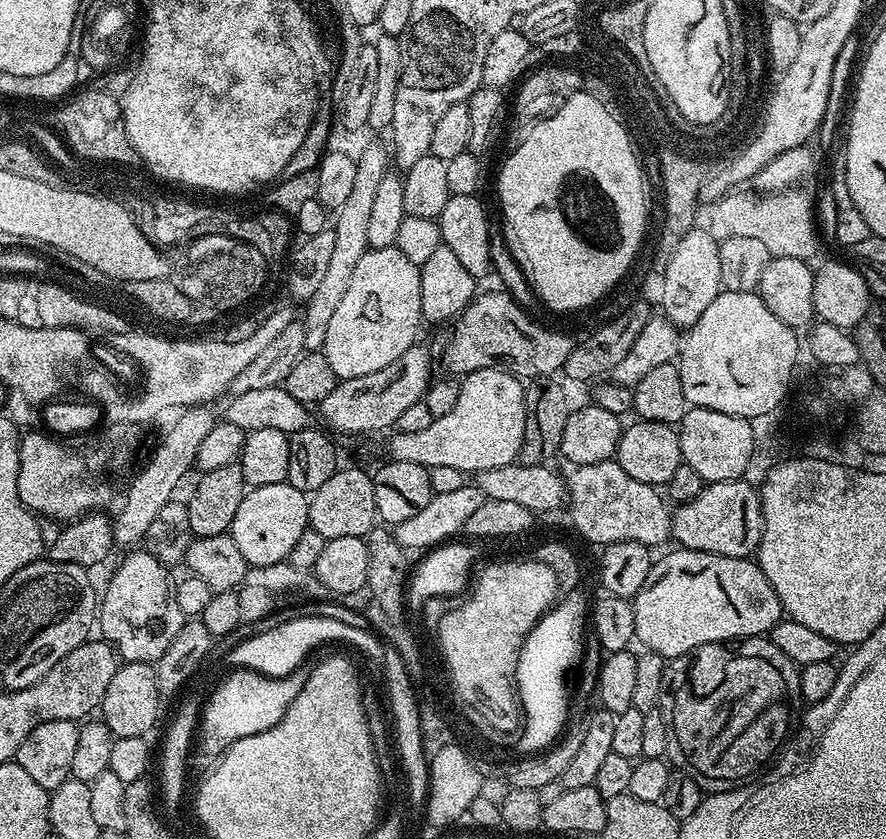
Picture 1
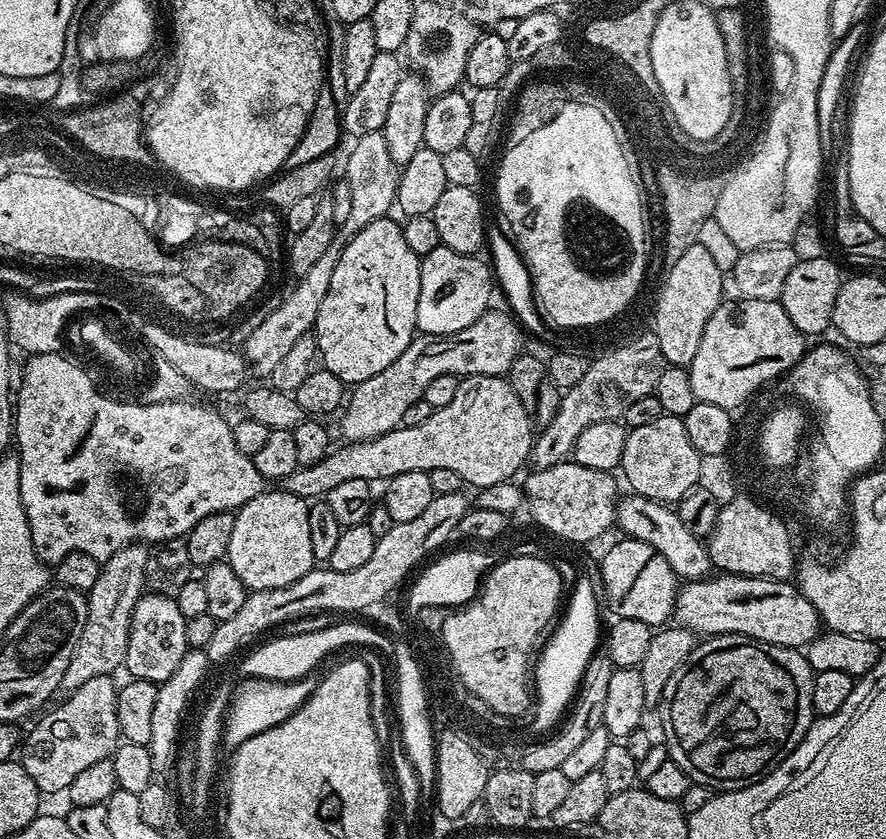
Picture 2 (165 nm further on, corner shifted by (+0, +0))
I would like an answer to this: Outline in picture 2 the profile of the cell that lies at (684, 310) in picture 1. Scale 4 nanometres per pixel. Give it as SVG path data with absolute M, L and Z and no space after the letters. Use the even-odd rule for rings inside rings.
M701 244L690 246L682 258L668 266L664 273L664 285L656 296L656 313L652 316L650 328L658 338L658 346L667 363L672 366L687 366L692 363L694 354L698 354L702 330L706 330L710 314L714 314L714 310L718 310L725 299L726 274L718 270L710 250Z

